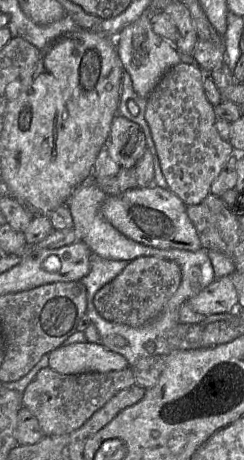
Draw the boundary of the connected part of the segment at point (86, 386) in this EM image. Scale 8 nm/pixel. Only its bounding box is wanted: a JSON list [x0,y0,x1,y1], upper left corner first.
[22,368,135,436]

